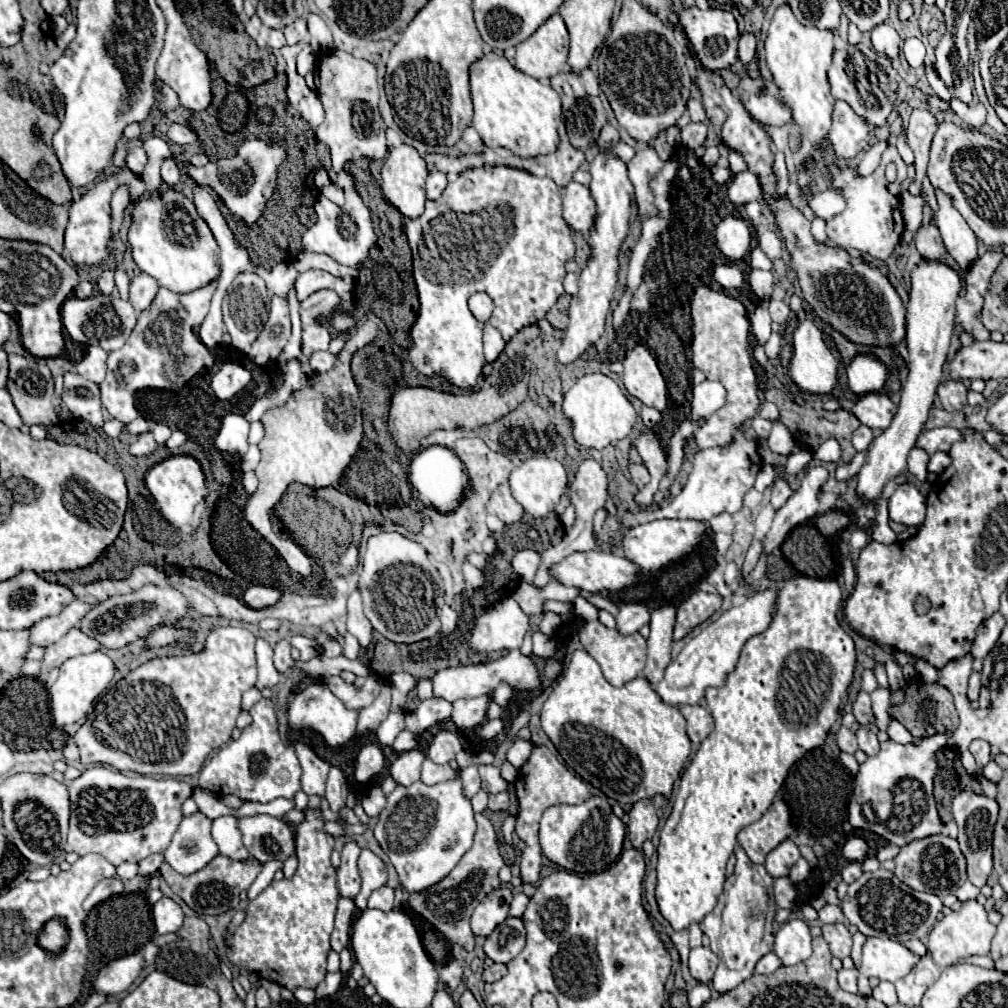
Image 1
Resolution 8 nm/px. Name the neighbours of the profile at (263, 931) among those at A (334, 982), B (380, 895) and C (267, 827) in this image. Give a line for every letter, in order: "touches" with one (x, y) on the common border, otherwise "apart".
A: touches (321, 981)
B: apart
C: touches (294, 840)

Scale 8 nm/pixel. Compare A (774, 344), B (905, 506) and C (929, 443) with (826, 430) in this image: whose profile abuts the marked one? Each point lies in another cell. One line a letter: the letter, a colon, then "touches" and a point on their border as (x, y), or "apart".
A: apart
B: apart
C: apart

